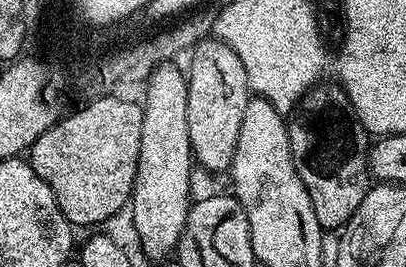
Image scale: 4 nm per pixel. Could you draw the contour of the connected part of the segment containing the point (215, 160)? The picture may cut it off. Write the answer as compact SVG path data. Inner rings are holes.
M207 37L201 40L198 44L196 44L195 47L192 48L190 51L190 57L192 57L192 60L189 61L188 67L186 63L186 71L187 71L187 81L188 81L188 100L186 101L186 121L188 122L188 128L190 129L190 145L192 146L192 154L194 156L195 162L197 164L200 163L202 166L205 167L208 171L224 171L227 172L229 168L232 166L232 158L234 157L234 149L238 145L238 129L242 129L242 117L246 113L246 105L248 104L248 100L250 98L250 88L248 86L248 78L246 77L246 69L242 69L242 61L238 61L238 53L234 53L234 49L230 49L230 45L226 45L222 40L215 38L215 37Z

